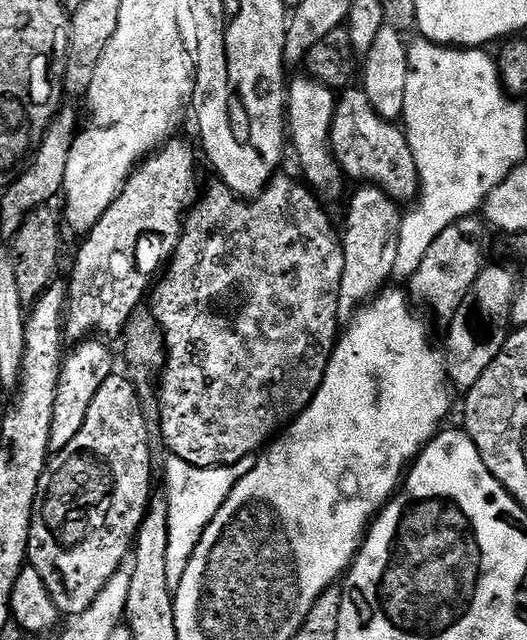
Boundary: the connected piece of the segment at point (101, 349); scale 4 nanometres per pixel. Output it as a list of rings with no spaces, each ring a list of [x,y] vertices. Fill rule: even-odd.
[[[93,336],[77,342],[65,353],[60,364],[58,376],[58,392],[54,396],[54,412],[50,420],[49,451],[61,450],[78,432],[82,432],[82,424],[86,424],[86,412],[90,412],[90,404],[98,388],[102,388],[102,380],[106,380],[114,373],[112,366],[112,350],[107,341]]]

